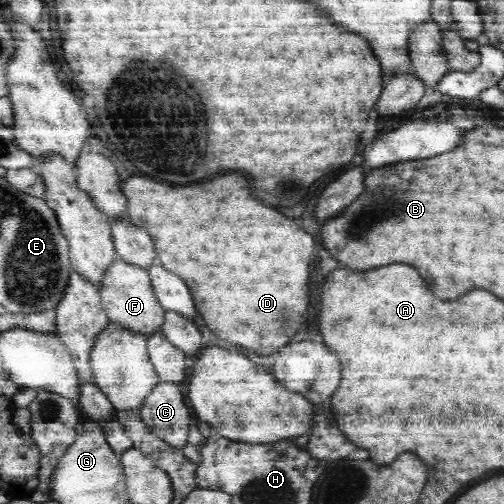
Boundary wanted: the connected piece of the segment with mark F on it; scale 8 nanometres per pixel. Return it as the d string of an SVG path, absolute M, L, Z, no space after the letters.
M115 260L104 278L100 280L98 291L104 312L111 322L145 337L160 332L167 310L160 306L154 296L148 269L140 269L139 266L123 260Z

